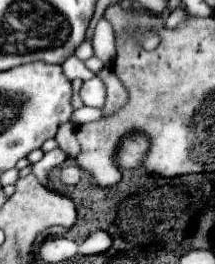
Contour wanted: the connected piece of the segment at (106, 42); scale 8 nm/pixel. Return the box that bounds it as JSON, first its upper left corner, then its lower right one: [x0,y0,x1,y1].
[92,18,115,65]

